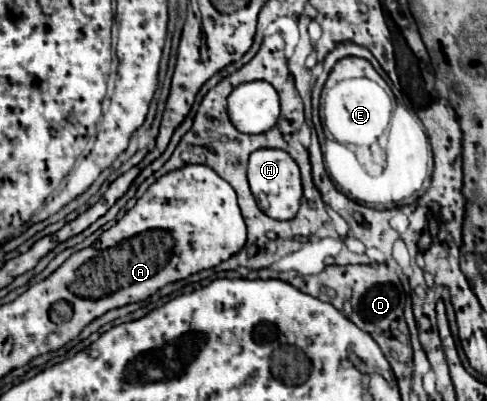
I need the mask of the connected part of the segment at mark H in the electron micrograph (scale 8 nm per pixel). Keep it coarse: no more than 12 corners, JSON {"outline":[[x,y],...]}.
{"outline":[[283,150],[249,156],[249,186],[275,220],[299,210],[301,176]]}

